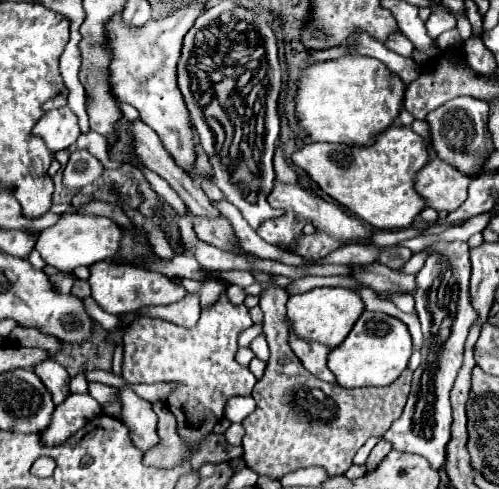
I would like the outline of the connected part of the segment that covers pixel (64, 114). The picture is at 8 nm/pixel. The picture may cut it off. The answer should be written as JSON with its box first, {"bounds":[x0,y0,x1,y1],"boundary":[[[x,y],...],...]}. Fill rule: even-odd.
{"bounds":[33,106,79,152],"boundary":[[[65,106],[59,110],[49,110],[39,124],[33,128],[37,136],[41,136],[49,150],[59,152],[69,148],[79,138],[79,124],[77,116]]]}

